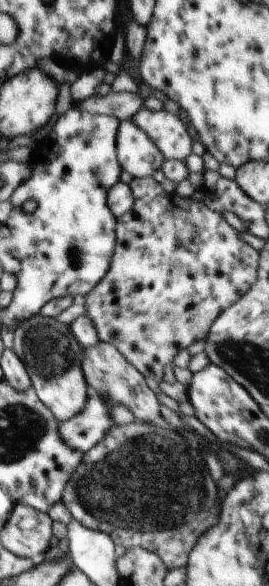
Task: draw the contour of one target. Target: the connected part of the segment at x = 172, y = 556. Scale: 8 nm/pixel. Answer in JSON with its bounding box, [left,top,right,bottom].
[61,420,221,570]

